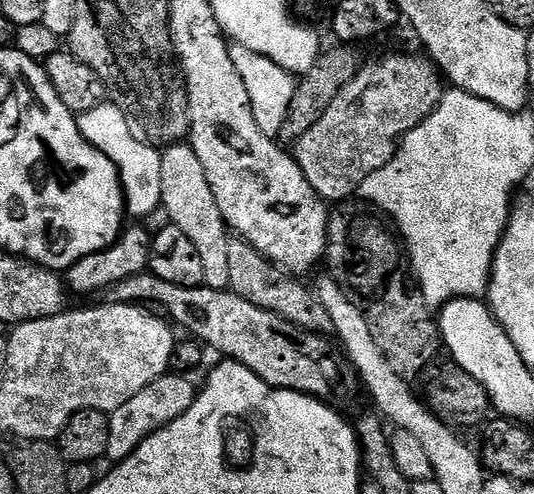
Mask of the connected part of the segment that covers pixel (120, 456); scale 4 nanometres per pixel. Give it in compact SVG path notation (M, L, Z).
M168 373L157 377L157 381L145 385L145 389L141 389L141 393L129 397L129 401L125 401L125 405L110 412L109 445L107 446L106 458L111 459L112 464L122 463L149 436L160 431L165 425L177 421L177 417L181 417L181 413L185 413L189 409L189 405L193 405L196 394L197 388L189 385L183 373Z

